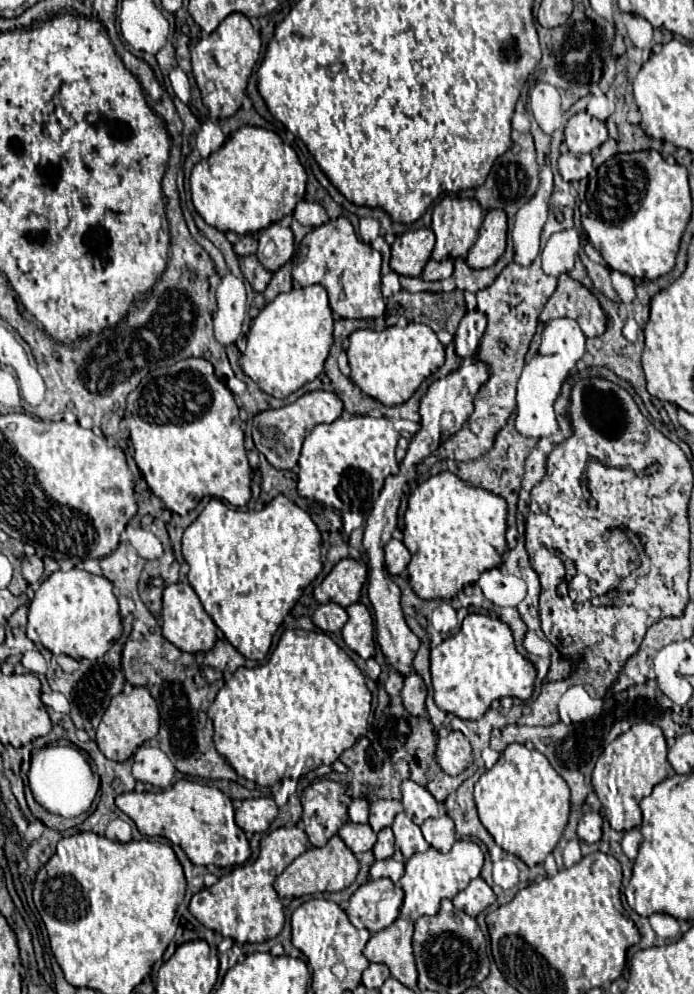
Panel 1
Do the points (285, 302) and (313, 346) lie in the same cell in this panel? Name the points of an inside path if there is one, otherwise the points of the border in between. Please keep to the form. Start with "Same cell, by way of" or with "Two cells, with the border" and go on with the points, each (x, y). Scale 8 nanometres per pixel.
Same cell, by way of (297, 322)

